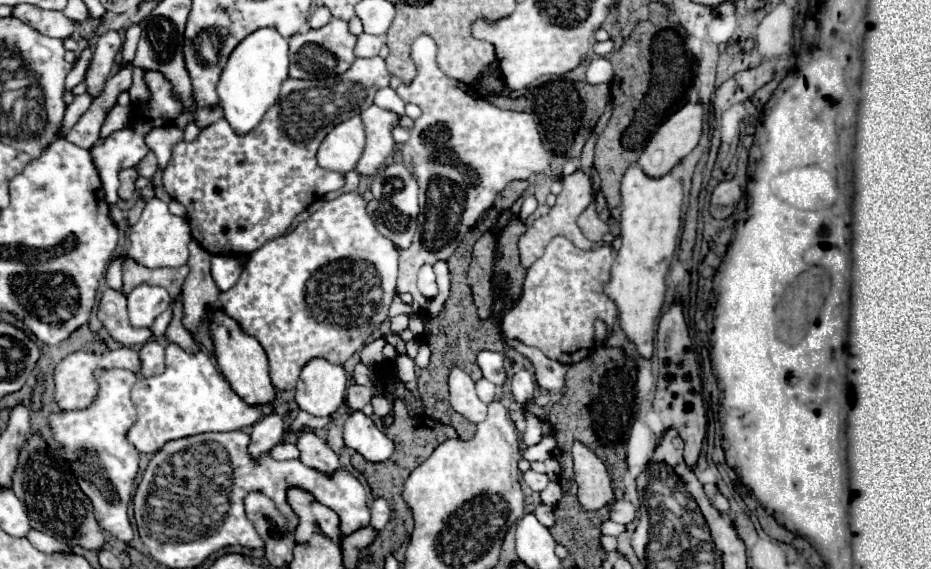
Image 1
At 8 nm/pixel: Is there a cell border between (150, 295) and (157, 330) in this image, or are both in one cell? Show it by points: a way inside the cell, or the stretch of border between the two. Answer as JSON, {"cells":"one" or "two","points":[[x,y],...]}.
{"cells":"two","points":[[150,329],[154,321],[158,318],[158,316],[165,312],[170,307],[171,304],[173,304]]}

